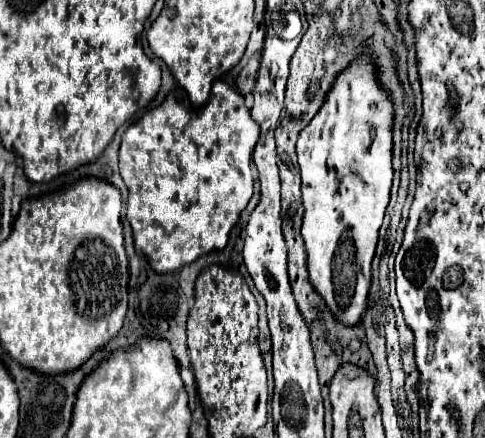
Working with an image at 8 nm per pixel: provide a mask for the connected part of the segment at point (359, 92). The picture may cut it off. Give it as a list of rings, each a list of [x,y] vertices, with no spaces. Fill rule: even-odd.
[[[357,54],[353,64],[345,68],[333,82],[321,110],[313,116],[309,126],[299,134],[297,156],[301,166],[303,192],[303,240],[307,246],[309,280],[313,288],[325,298],[329,310],[339,322],[353,326],[367,310],[367,294],[371,282],[371,260],[375,254],[379,228],[389,204],[393,180],[393,100],[381,86],[379,68],[371,54]]]

